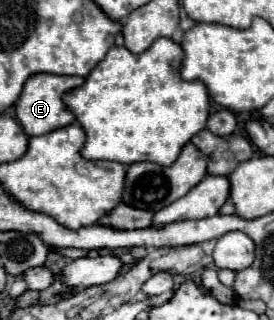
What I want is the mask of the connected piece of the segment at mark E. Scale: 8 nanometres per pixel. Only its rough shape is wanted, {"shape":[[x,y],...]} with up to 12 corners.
{"shape":[[32,75],[16,103],[28,137],[72,125],[62,95],[84,77]]}

